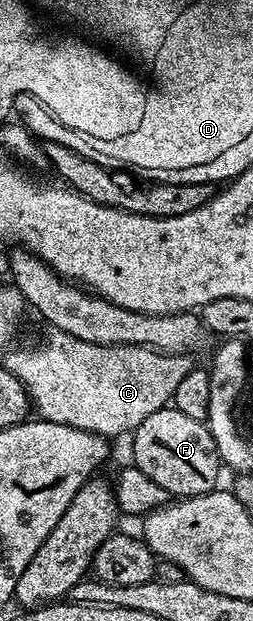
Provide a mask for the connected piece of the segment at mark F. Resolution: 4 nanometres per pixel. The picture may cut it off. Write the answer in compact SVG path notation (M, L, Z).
M173 406L156 410L156 414L148 414L144 422L134 429L133 467L138 468L156 486L160 486L174 498L190 499L200 494L215 491L222 463L216 450L216 442L212 438L209 427L196 418L188 418Z

